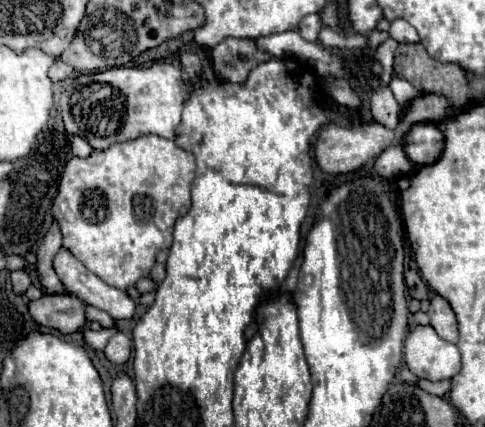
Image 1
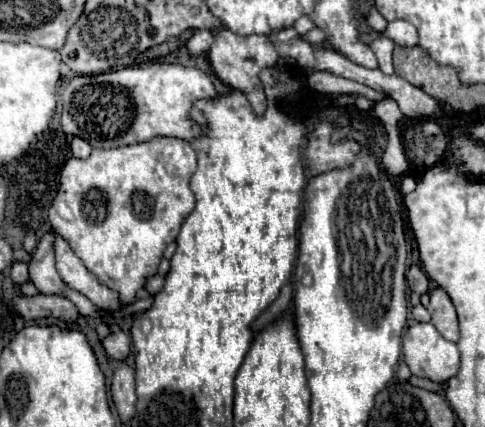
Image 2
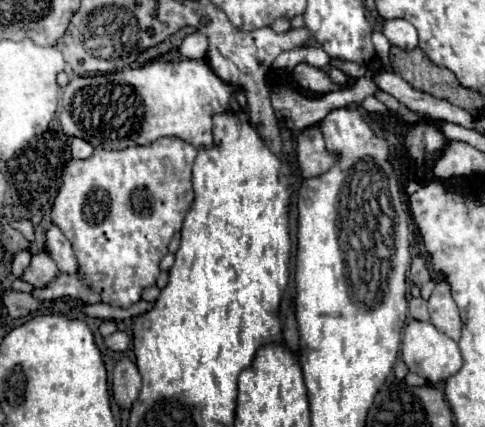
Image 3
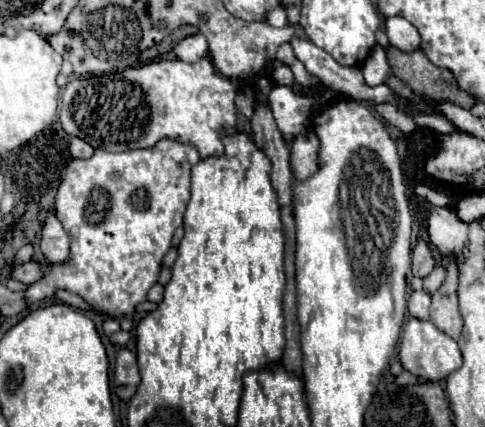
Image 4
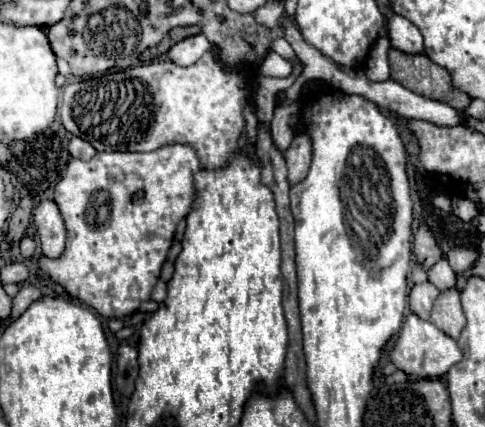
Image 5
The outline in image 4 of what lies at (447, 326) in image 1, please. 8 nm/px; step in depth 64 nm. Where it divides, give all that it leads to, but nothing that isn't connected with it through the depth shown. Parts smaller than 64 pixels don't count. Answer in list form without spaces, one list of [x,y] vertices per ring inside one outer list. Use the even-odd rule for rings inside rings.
[[[452,256],[446,264],[448,276],[446,282],[432,294],[432,306],[430,306],[430,322],[440,328],[444,334],[458,340],[462,330],[462,316],[458,310],[458,260]]]

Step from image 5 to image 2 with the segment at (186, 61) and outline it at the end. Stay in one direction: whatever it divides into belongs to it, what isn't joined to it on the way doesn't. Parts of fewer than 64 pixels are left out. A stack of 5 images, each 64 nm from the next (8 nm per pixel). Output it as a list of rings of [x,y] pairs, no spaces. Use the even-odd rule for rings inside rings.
[[[196,30],[192,34],[192,38],[186,42],[188,54],[194,56],[194,58],[202,56],[202,54],[206,54],[210,50],[212,42],[214,42],[214,34],[212,32],[208,32],[208,30]]]

